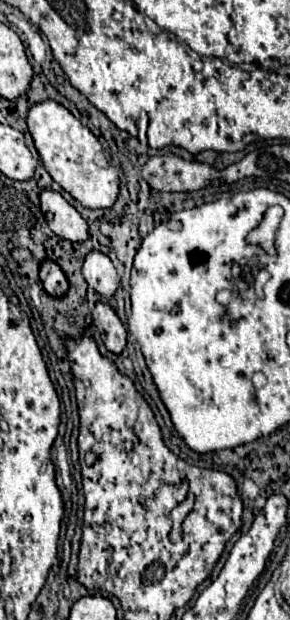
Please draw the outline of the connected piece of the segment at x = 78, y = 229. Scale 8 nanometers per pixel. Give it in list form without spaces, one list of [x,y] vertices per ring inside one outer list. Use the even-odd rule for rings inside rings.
[[[53,190],[41,192],[41,210],[49,222],[49,228],[69,242],[85,242],[89,238],[89,226],[81,218],[81,214],[59,194]]]

